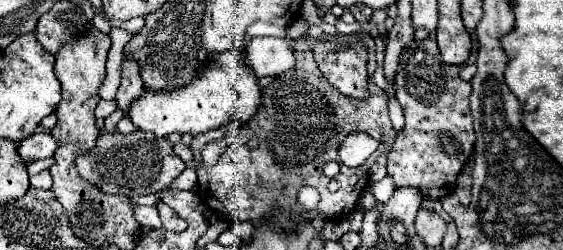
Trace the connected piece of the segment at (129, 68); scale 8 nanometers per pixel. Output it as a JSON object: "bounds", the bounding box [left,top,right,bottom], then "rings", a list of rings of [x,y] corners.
{"bounds":[117,58,145,118],"rings":[[[123,58],[123,72],[121,72],[121,86],[117,90],[117,108],[121,108],[123,116],[129,118],[131,104],[139,100],[145,92],[145,84],[139,76],[139,68],[135,62],[129,62]]]}

